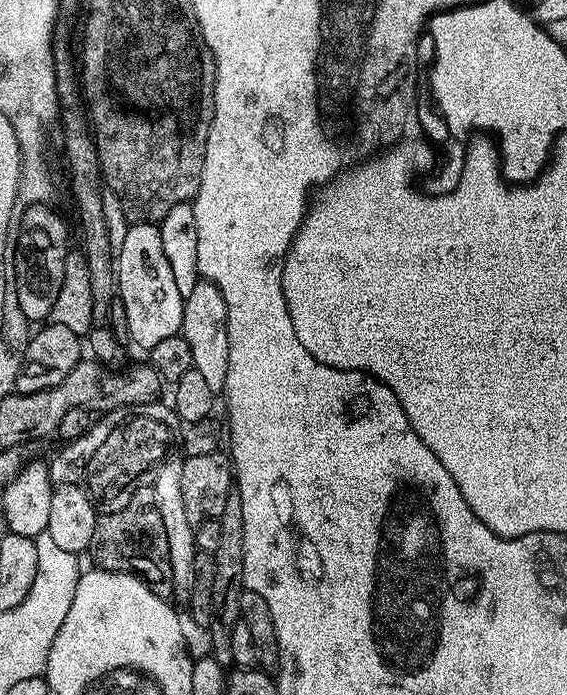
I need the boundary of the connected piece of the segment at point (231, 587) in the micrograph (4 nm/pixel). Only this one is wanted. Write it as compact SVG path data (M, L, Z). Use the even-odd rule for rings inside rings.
M236 491L228 496L226 507L220 519L221 540L218 548L214 551L215 562L214 579L212 585L212 620L208 629L210 635L211 655L225 668L233 665L233 637L234 626L240 623L241 594L244 591L245 572L245 535L243 533L241 496Z

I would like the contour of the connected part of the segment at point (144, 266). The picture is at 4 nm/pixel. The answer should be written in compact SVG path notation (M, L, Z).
M154 224L127 225L124 237L118 240L118 255L115 257L116 287L118 298L124 304L129 338L133 345L152 349L158 342L177 335L182 326L184 296L178 294L170 261L162 251L162 234Z

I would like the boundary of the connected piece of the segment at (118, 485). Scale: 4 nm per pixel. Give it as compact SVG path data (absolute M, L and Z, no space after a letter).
M160 403L126 404L105 411L101 415L104 417L97 419L81 440L65 443L64 449L47 461L48 477L53 485L85 484L101 513L122 510L137 487L136 475L159 465L169 455L172 423L177 423L178 417L167 403Z

